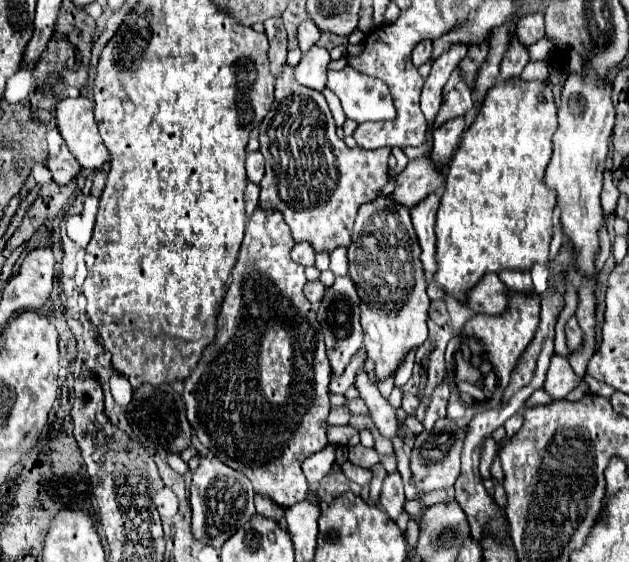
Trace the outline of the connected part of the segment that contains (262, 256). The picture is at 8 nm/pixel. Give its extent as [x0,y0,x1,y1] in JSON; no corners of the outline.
[182,208,330,508]

